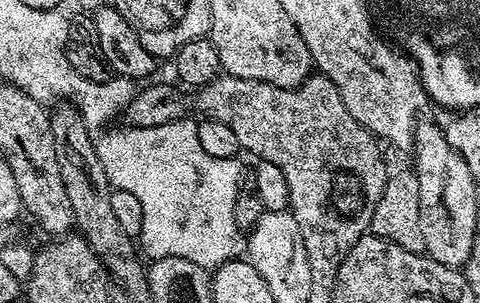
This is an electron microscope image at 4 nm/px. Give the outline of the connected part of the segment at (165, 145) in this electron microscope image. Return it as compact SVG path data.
M189 118L155 127L119 127L119 131L110 131L100 137L98 135L95 151L104 165L110 186L119 191L133 193L140 200L140 209L144 209L141 250L146 250L151 260L160 257L184 257L192 261L192 265L200 265L207 269L219 267L229 259L235 258L240 251L238 186L242 183L241 162L238 159L211 157L200 146L197 122Z

